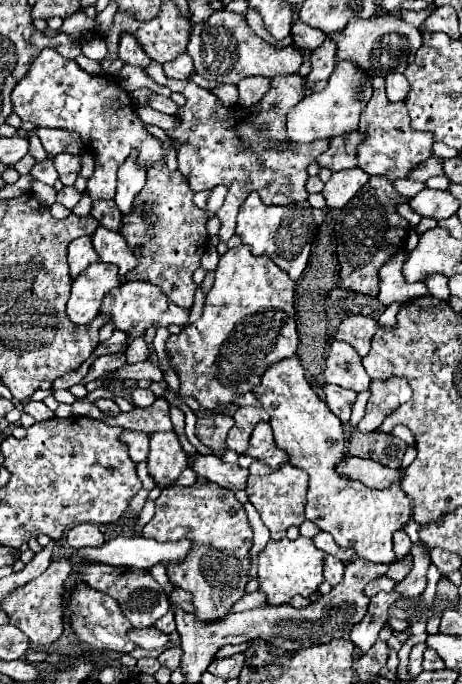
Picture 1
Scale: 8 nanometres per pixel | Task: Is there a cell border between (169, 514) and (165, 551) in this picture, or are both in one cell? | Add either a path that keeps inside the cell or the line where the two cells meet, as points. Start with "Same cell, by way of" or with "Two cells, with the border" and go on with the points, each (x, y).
Two cells, with the border (147, 537), (154, 538), (154, 540), (157, 540), (158, 542), (175, 542), (181, 540), (182, 538), (187, 538)

